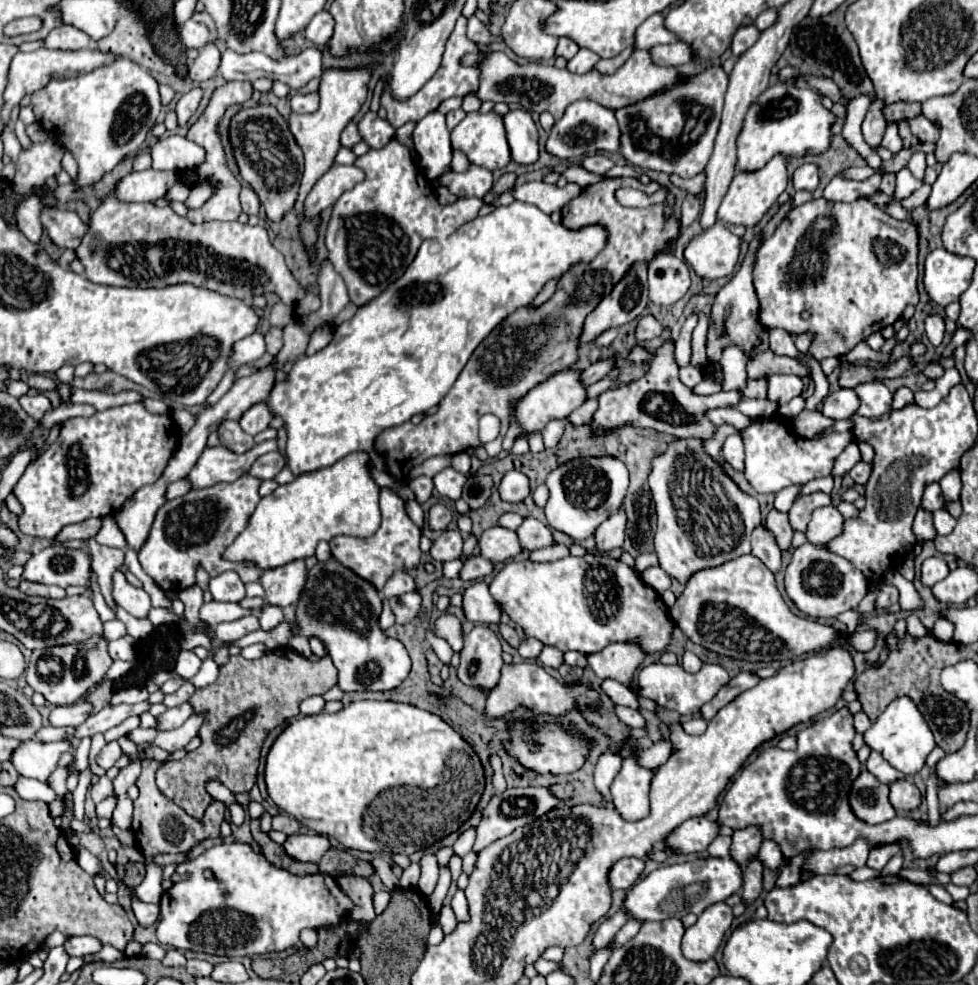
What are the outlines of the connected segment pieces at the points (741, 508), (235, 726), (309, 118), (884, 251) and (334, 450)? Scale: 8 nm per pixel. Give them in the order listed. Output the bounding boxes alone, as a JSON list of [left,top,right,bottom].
[[649,437,761,583],[157,647,337,819],[289,67,371,203],[753,199,919,361],[265,201,605,475]]

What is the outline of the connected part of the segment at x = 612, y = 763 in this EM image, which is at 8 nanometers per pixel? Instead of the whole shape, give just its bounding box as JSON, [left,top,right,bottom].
[595,753,621,801]

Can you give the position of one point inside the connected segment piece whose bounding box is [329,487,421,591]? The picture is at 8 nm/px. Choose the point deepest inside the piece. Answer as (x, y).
(394, 547)

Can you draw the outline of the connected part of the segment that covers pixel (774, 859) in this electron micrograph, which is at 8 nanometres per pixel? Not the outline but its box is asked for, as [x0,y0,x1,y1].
[759,841,783,871]

